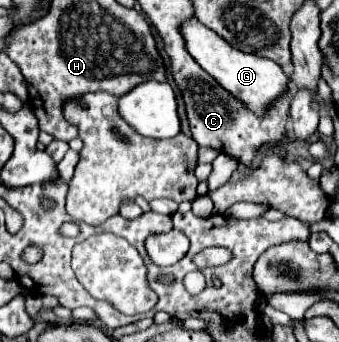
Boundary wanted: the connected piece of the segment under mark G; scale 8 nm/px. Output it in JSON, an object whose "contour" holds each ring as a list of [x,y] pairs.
{"contour":[[[195,17],[187,19],[181,23],[181,33],[185,39],[185,47],[187,53],[229,93],[233,93],[235,97],[239,97],[239,101],[243,101],[253,113],[261,115],[267,111],[267,107],[271,105],[271,101],[275,101],[275,97],[279,93],[283,93],[287,89],[289,79],[285,77],[285,73],[281,71],[281,67],[265,57],[259,55],[251,55],[251,53],[243,53],[239,49],[233,49],[223,37],[219,37],[215,31],[207,29],[203,23],[199,23]]]}

